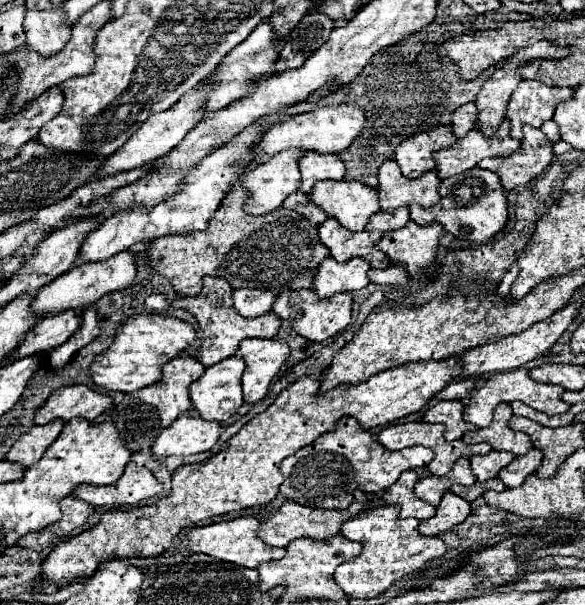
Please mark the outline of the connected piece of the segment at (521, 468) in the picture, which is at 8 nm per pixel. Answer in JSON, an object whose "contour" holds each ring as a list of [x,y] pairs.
{"contour":[[[533,448],[525,456],[517,456],[509,466],[499,472],[499,478],[505,482],[507,488],[519,488],[527,476],[531,476],[543,462],[543,452]]]}

